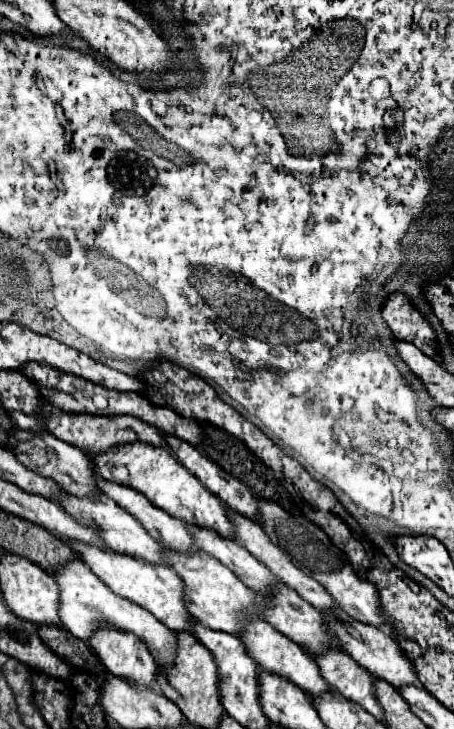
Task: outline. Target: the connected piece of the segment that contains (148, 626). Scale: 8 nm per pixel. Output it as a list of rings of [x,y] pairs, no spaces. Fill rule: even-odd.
[[[70,560],[66,562],[62,568],[52,570],[54,582],[60,588],[60,606],[58,606],[58,616],[62,620],[62,624],[80,640],[88,640],[90,634],[94,632],[94,626],[100,620],[106,620],[108,624],[132,632],[136,636],[140,636],[140,640],[144,640],[144,644],[148,644],[152,656],[160,662],[160,664],[172,664],[172,656],[176,654],[176,636],[170,628],[166,628],[162,622],[158,622],[150,612],[146,612],[144,608],[140,608],[138,604],[120,598],[118,594],[114,594],[104,582],[100,582],[86,564],[82,564],[80,560]]]

